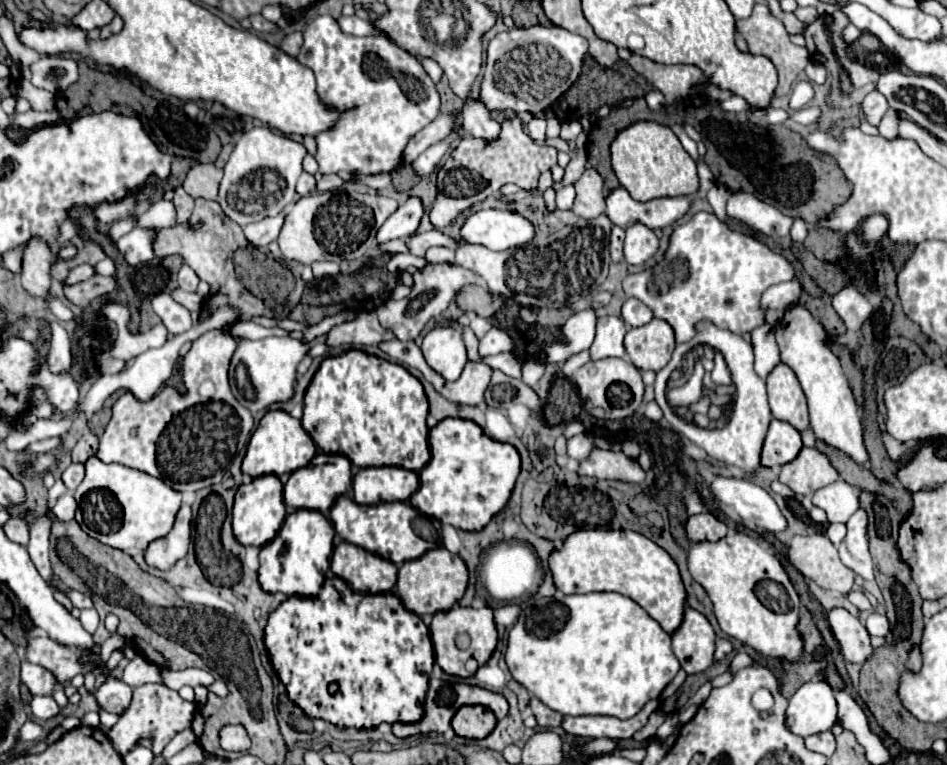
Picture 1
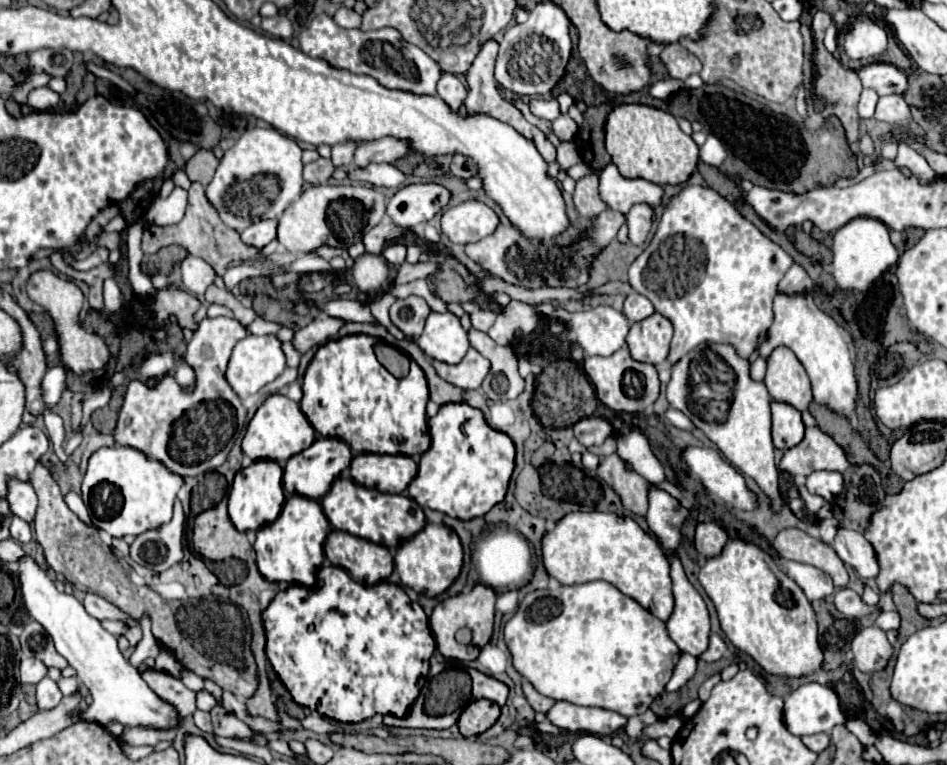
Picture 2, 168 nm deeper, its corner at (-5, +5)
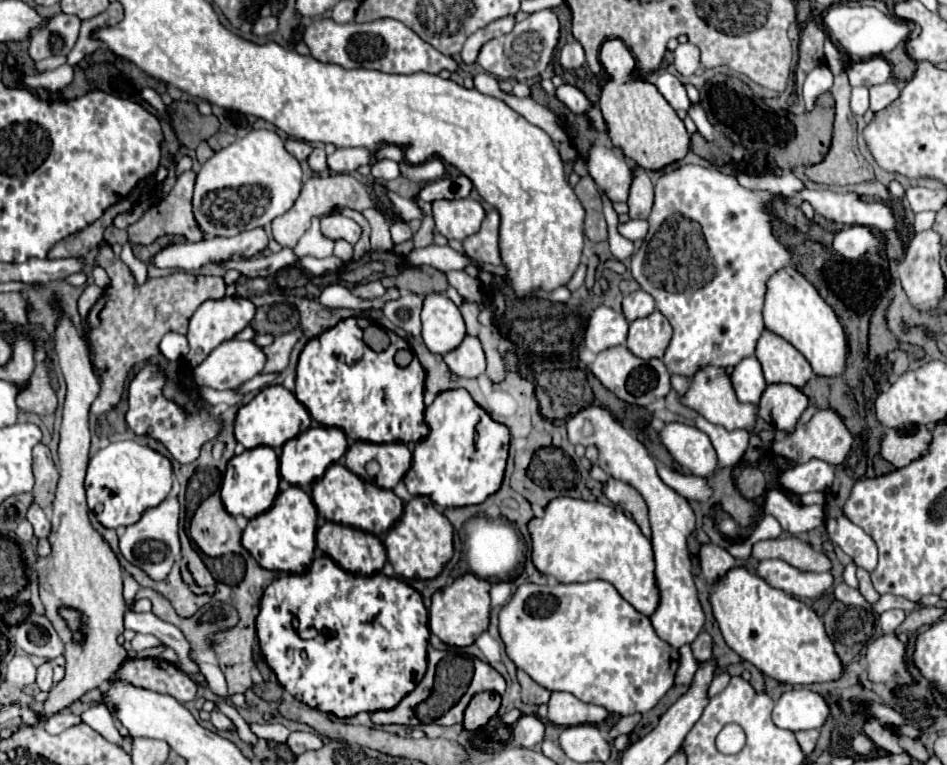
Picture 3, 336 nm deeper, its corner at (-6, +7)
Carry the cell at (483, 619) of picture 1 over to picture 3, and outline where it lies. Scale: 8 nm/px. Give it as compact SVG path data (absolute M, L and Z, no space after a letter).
M471 573L457 579L453 585L437 591L431 599L429 607L429 629L449 647L469 647L475 639L487 631L489 627L489 611L491 611L491 597L489 597L489 581L479 579Z

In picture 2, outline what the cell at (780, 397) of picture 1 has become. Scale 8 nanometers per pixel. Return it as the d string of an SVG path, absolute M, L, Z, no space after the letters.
M776 347L766 363L768 369L764 385L768 387L770 397L776 401L786 401L798 411L808 409L812 401L810 379L796 355L788 347Z

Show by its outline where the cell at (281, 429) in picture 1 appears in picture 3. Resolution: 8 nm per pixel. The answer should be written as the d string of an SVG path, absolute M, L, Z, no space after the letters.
M283 385L265 387L251 403L243 405L237 411L235 419L235 437L245 449L255 447L283 447L287 439L295 439L313 425L309 411L297 401L297 397L287 391Z

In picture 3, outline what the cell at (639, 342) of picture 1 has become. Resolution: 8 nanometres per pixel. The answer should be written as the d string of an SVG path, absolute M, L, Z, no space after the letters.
M653 311L649 317L637 319L629 325L627 347L633 355L641 359L653 357L661 359L669 341L671 341L671 325L659 311Z

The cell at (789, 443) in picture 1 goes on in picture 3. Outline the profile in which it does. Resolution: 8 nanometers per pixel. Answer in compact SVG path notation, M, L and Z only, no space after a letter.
M769 385L759 401L759 415L775 429L785 433L795 431L801 413L809 401L797 387L791 385Z

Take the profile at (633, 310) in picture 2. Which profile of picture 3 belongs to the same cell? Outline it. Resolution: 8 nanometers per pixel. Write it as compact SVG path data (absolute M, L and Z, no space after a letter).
M635 291L635 293L629 293L623 297L623 315L625 319L631 323L635 319L641 319L641 317L647 317L655 311L655 301L649 293L645 291Z

